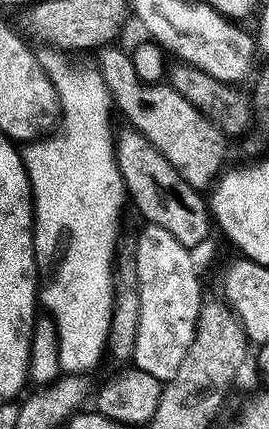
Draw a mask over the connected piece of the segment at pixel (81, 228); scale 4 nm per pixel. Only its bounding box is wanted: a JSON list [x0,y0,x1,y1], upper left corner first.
[23,52,127,388]

